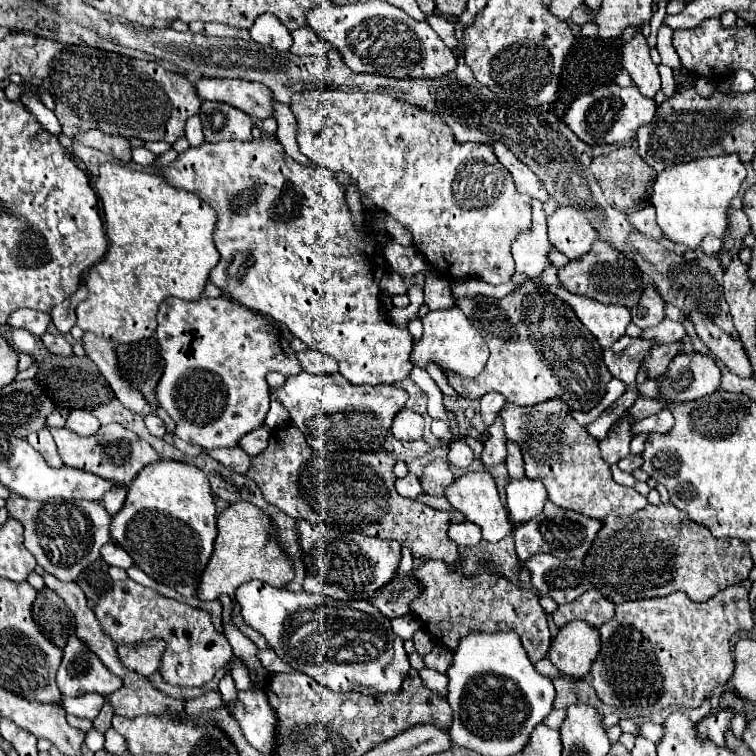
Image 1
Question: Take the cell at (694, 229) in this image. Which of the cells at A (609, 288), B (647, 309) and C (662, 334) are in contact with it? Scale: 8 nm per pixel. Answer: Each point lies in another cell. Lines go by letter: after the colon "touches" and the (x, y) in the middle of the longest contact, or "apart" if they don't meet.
A: apart
B: apart
C: apart

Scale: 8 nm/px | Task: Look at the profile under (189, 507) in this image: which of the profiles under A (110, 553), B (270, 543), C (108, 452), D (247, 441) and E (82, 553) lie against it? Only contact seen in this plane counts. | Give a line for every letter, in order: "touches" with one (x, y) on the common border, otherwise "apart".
A: touches (123, 550)
B: touches (209, 557)
C: touches (143, 468)
D: apart
E: touches (109, 528)

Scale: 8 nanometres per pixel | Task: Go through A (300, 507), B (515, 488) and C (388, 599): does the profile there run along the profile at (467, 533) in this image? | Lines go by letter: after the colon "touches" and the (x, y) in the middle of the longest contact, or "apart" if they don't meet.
A: touches (448, 536)
B: apart
C: apart

